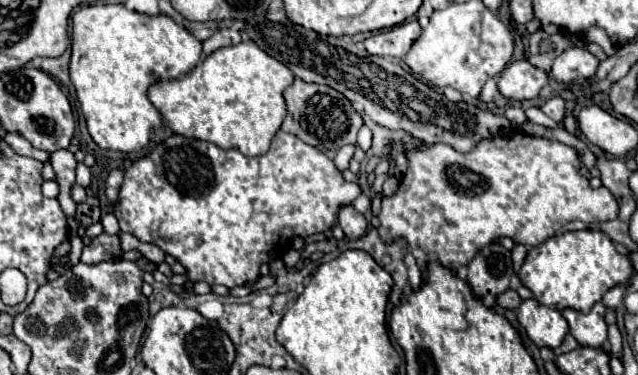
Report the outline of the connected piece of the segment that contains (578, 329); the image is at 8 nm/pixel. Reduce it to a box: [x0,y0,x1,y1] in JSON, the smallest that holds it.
[562,302,608,348]

